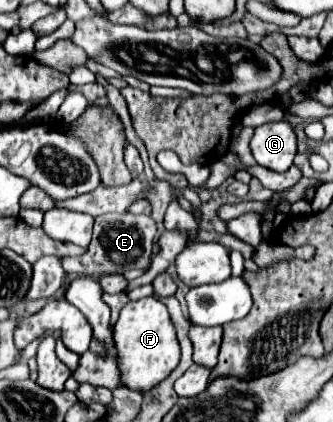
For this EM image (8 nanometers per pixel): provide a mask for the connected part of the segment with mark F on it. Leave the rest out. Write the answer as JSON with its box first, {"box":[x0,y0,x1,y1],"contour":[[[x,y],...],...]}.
{"box":[113,296,181,392],"contour":[[[155,296],[129,302],[113,328],[113,344],[117,352],[117,366],[121,374],[121,384],[135,392],[153,390],[163,378],[167,378],[179,364],[181,352],[175,338],[175,328],[169,320],[167,306]]]}

